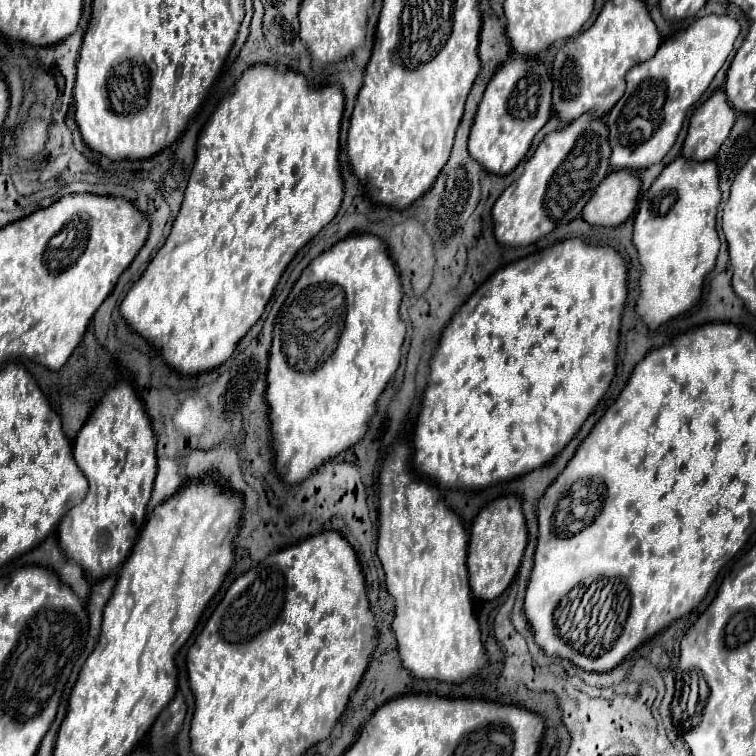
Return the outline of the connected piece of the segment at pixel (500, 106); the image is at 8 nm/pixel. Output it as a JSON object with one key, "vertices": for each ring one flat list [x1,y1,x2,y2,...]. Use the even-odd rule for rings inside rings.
{"vertices":[[513,56,499,66,477,108,469,136,469,154,493,174,509,174,529,152,535,134,551,116,551,76,533,58]]}

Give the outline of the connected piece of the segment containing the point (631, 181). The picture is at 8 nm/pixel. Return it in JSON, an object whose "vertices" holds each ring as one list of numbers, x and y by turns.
{"vertices":[[617,170,605,176,593,198,585,204,583,220,593,226,619,226,637,206,641,180,629,170]]}

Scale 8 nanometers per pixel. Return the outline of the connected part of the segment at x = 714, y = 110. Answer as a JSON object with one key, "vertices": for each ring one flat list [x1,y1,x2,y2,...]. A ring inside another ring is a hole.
{"vertices":[[717,90,703,102,689,120,689,132,683,144,683,156,695,162,711,160,735,122,735,112,727,102,723,90]]}

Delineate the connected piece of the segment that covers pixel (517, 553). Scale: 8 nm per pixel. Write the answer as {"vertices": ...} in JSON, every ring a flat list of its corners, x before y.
{"vertices":[[505,496,485,506,473,520,469,540,467,568,473,596,479,600,495,600,497,596,501,596,517,574,525,546,527,546,527,526,519,498]]}

